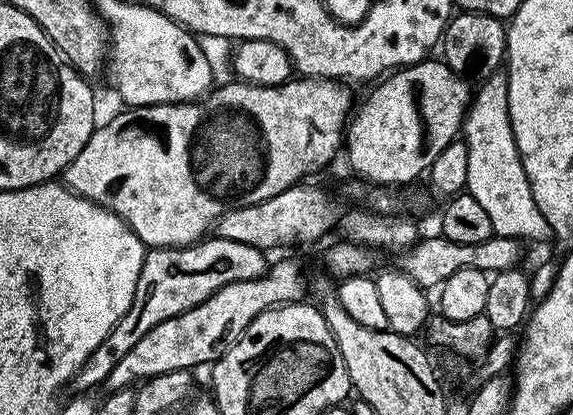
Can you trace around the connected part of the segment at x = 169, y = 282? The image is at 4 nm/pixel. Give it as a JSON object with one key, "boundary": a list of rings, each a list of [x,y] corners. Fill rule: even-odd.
{"boundary":[[[204,238],[198,244],[186,244],[183,248],[153,248],[143,257],[141,274],[137,278],[137,290],[133,294],[133,302],[129,310],[115,324],[115,329],[93,350],[93,354],[75,375],[73,384],[80,393],[92,391],[94,384],[106,385],[109,373],[157,322],[165,322],[165,318],[173,318],[209,298],[221,286],[231,282],[245,282],[263,275],[265,263],[264,253],[253,246],[245,246],[245,242],[233,242],[218,238]]]}

